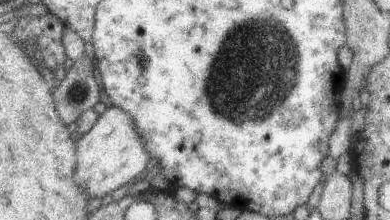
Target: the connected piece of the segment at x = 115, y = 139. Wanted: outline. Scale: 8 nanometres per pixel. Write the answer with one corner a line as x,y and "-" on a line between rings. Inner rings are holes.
114,105
98,116
96,123
78,139
76,147
74,179
80,183
88,200
102,198
122,185
133,183
151,158
131,117

